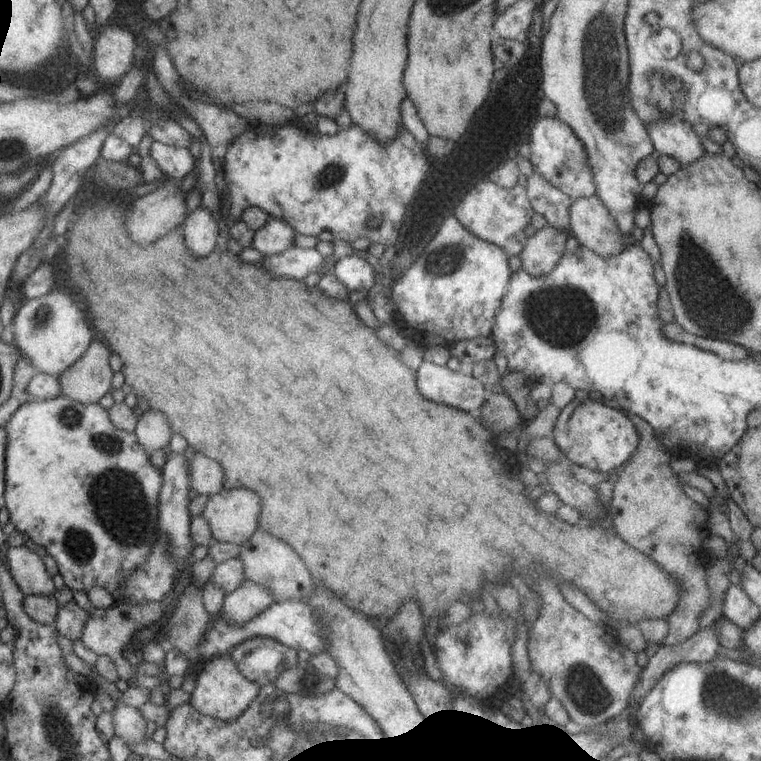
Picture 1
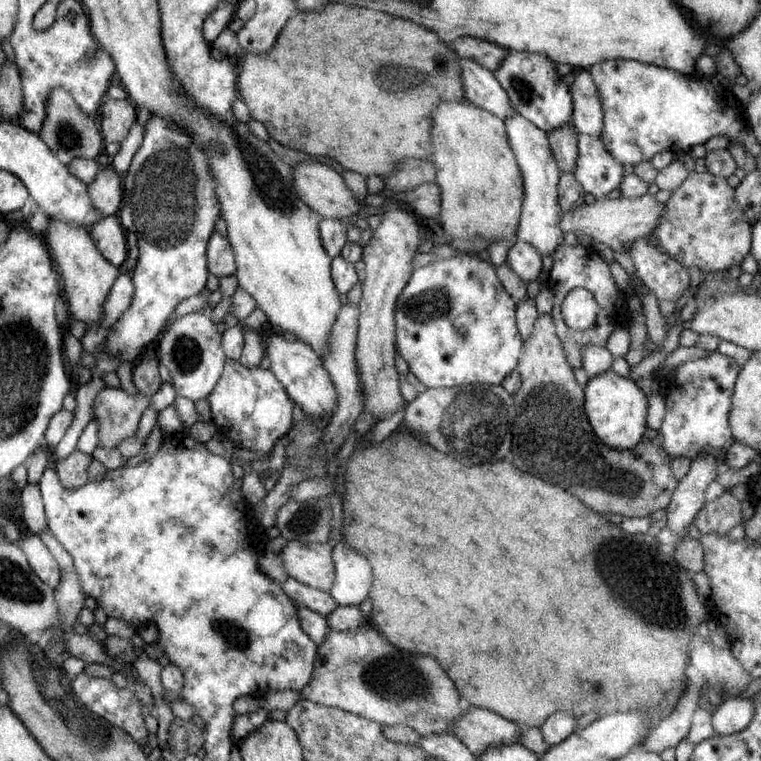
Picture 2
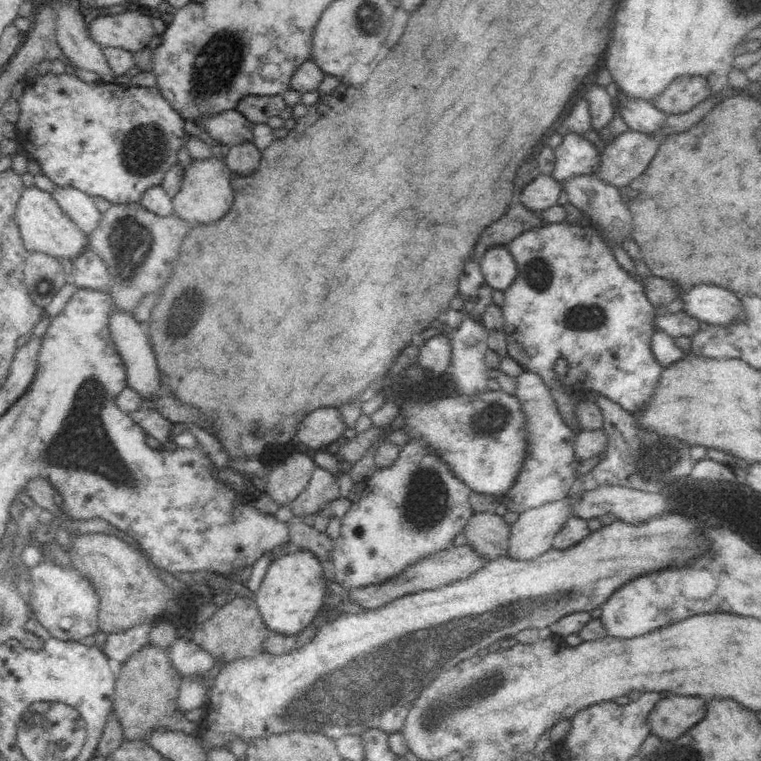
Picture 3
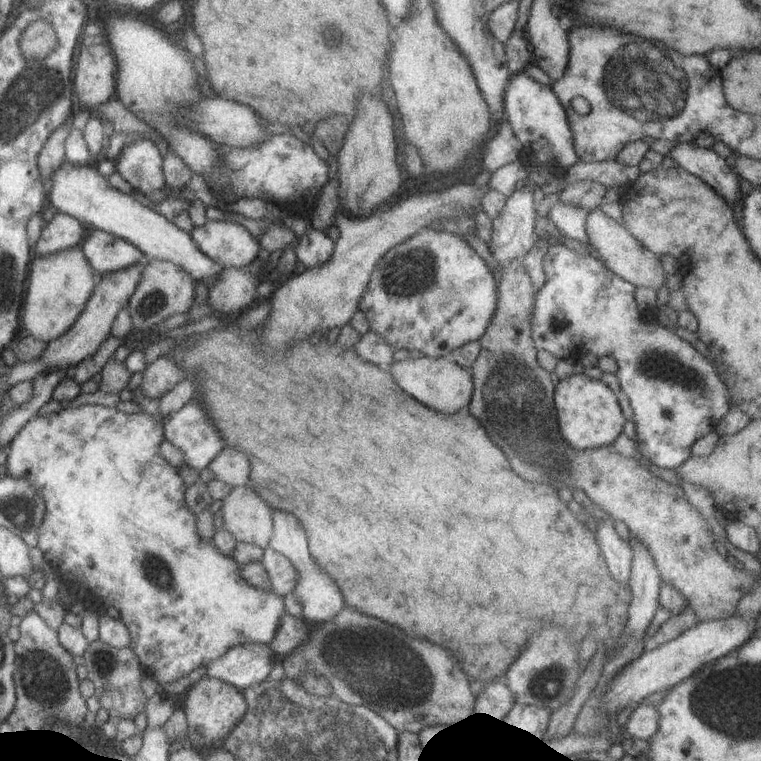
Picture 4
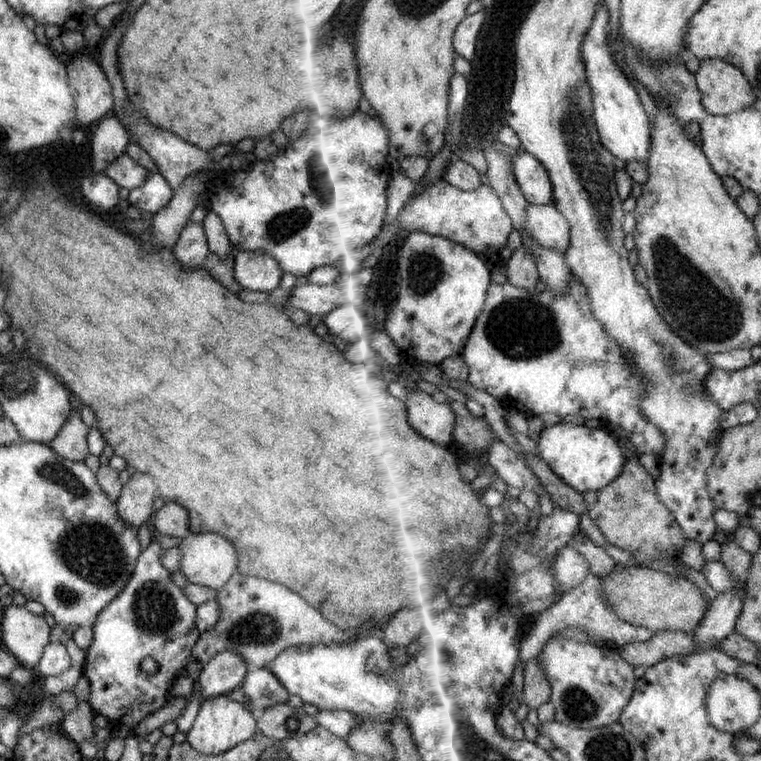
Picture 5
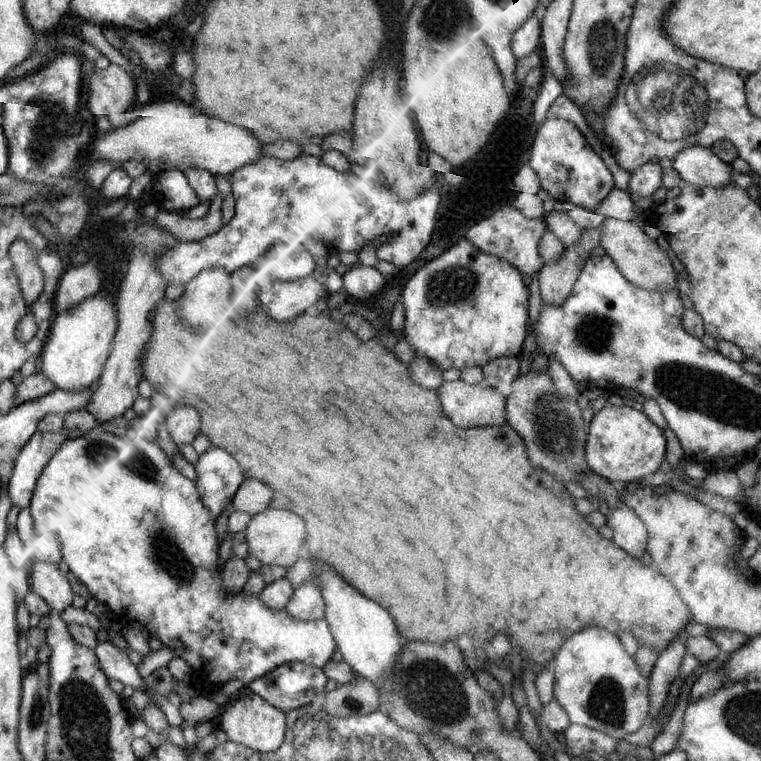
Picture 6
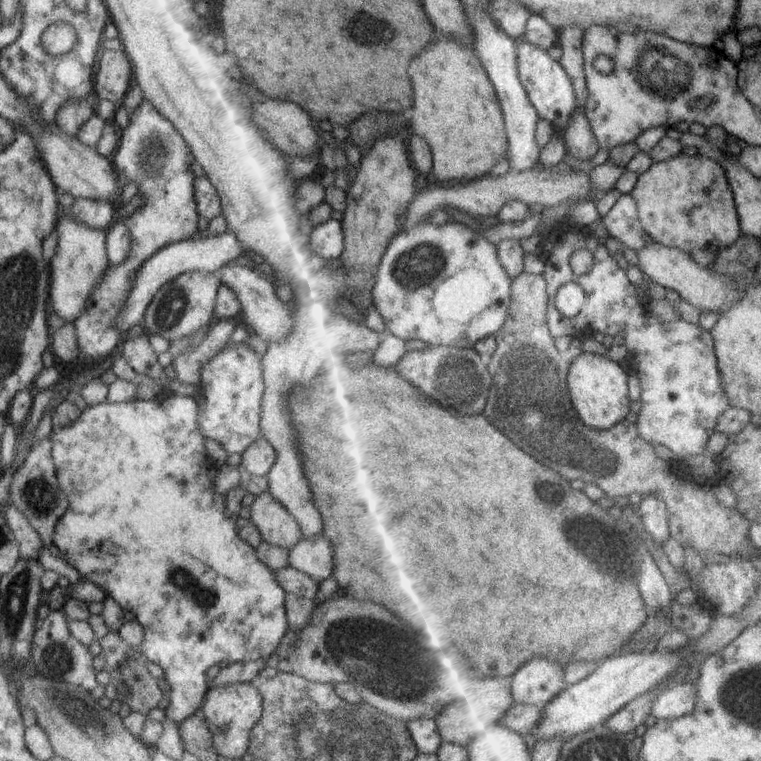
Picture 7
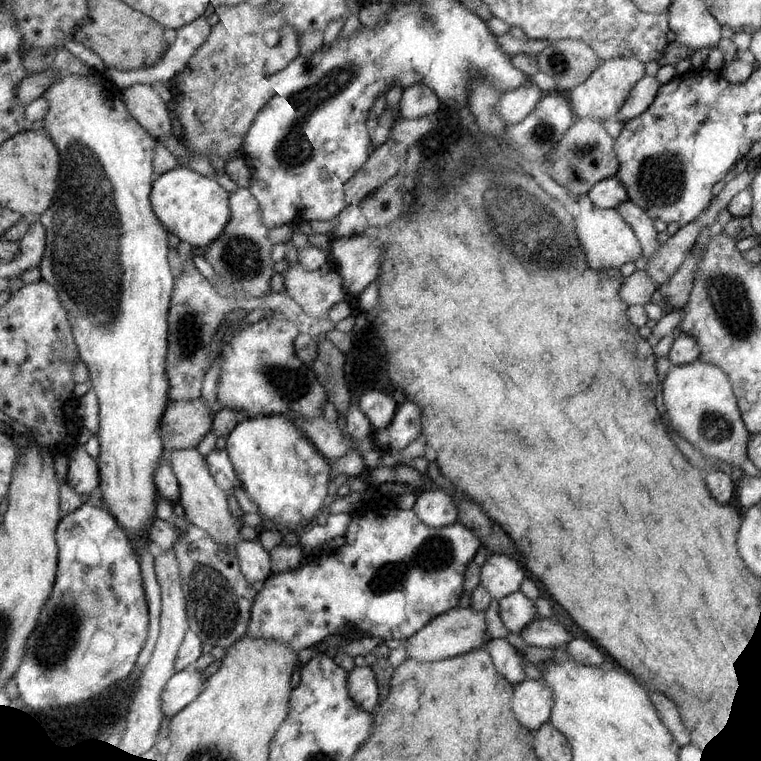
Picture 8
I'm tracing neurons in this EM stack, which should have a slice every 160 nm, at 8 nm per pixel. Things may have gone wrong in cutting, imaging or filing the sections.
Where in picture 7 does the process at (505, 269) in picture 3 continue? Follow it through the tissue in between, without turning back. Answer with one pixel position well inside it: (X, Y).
(197, 255)

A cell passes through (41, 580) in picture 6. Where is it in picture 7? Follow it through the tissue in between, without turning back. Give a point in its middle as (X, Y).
(29, 539)

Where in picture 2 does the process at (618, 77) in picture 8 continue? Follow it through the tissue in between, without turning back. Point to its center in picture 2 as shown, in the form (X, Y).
(274, 754)

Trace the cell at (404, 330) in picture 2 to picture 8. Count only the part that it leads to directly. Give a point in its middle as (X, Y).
(280, 469)

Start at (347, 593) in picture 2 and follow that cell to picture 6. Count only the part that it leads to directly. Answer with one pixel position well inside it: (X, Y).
(307, 604)

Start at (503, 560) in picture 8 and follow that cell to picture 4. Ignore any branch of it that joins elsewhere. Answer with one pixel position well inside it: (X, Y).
(167, 290)

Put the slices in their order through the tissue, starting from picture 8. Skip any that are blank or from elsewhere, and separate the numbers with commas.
8, 3, 5, 1, 6, 4, 7, 2

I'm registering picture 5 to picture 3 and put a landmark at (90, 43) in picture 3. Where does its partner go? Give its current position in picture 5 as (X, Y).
(43, 677)

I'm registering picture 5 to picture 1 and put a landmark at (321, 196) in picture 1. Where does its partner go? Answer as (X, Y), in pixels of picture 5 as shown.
(294, 234)

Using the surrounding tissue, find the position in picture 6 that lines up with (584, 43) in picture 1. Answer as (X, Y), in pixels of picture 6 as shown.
(588, 58)

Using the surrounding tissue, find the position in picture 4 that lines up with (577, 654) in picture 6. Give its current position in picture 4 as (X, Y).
(537, 635)

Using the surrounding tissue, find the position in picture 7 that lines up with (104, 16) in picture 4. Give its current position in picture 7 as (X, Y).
(126, 13)

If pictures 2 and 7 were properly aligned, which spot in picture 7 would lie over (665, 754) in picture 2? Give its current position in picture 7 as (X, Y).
(626, 724)

